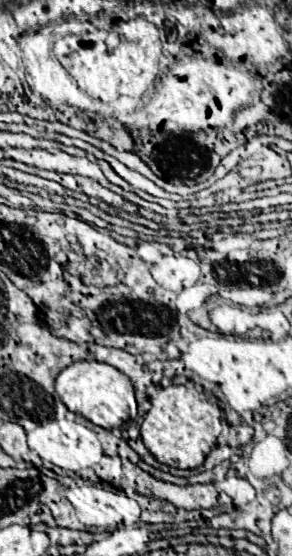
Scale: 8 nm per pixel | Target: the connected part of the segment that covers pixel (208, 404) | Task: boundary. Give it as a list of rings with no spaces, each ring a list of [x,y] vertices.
[[[168,386],[162,388],[152,400],[152,408],[148,410],[140,430],[142,442],[160,464],[174,468],[198,468],[204,464],[208,452],[216,446],[212,426],[216,418],[222,418],[222,410],[214,398],[208,398],[196,388]]]

